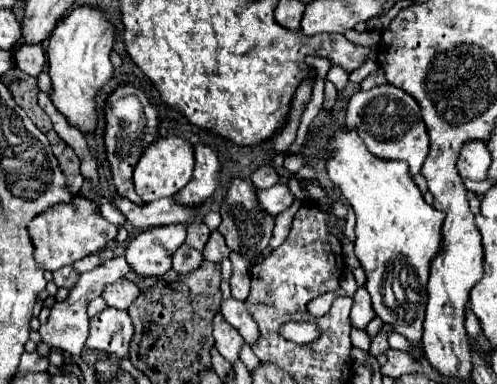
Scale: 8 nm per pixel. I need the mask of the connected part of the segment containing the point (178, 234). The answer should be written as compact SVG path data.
M170 224L140 232L126 248L126 260L142 276L162 276L172 268L172 256L186 240L188 224Z

